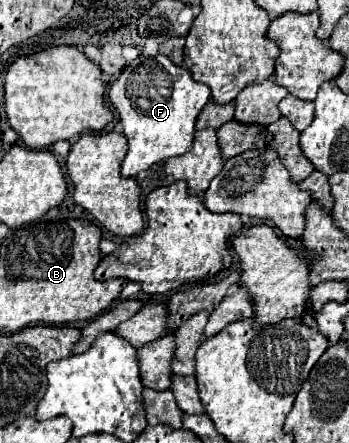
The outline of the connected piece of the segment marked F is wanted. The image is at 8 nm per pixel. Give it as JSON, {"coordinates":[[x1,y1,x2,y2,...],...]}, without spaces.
{"coordinates":[[166,56,136,58,124,72,112,82,108,90,108,102,118,112,124,136,128,140,128,154,122,162,122,176,134,178,138,172,148,170,152,164,182,156,192,148,194,122,210,100,210,88,194,82,186,68,174,66]]}

